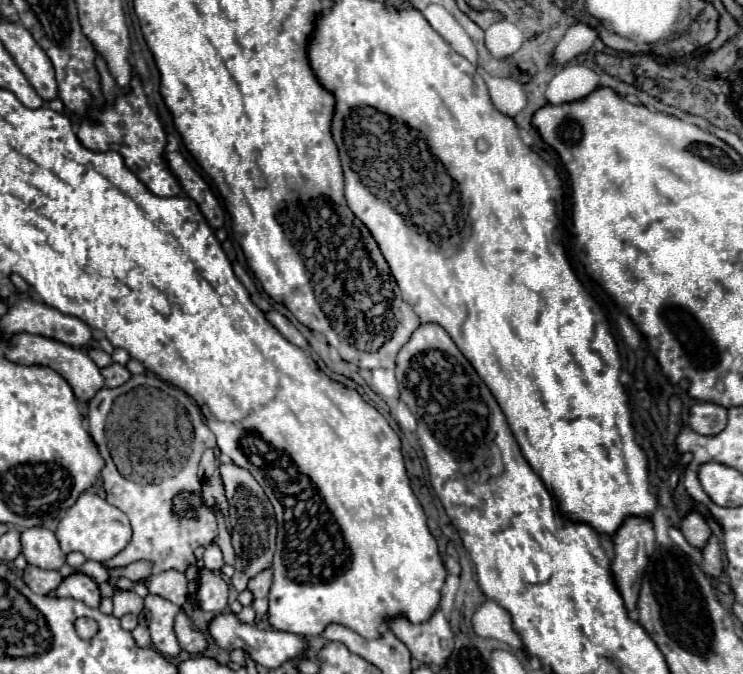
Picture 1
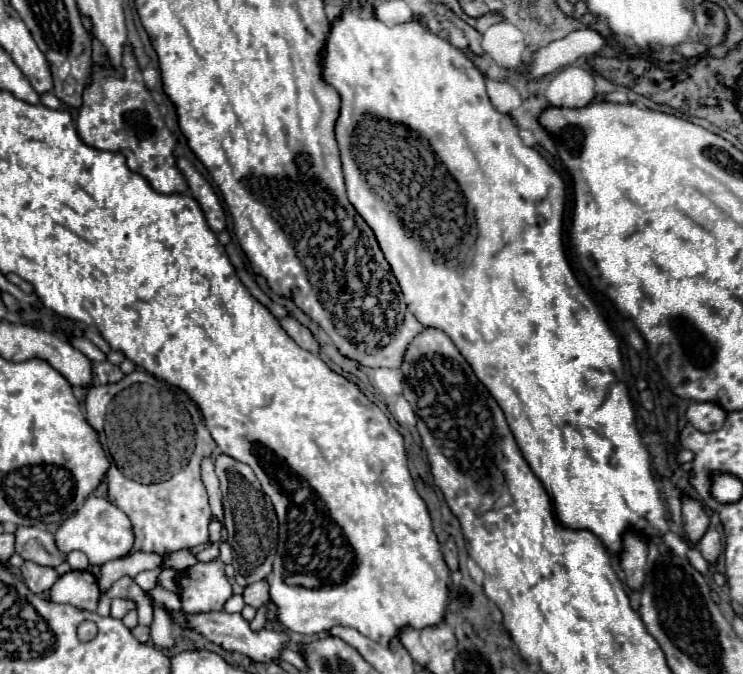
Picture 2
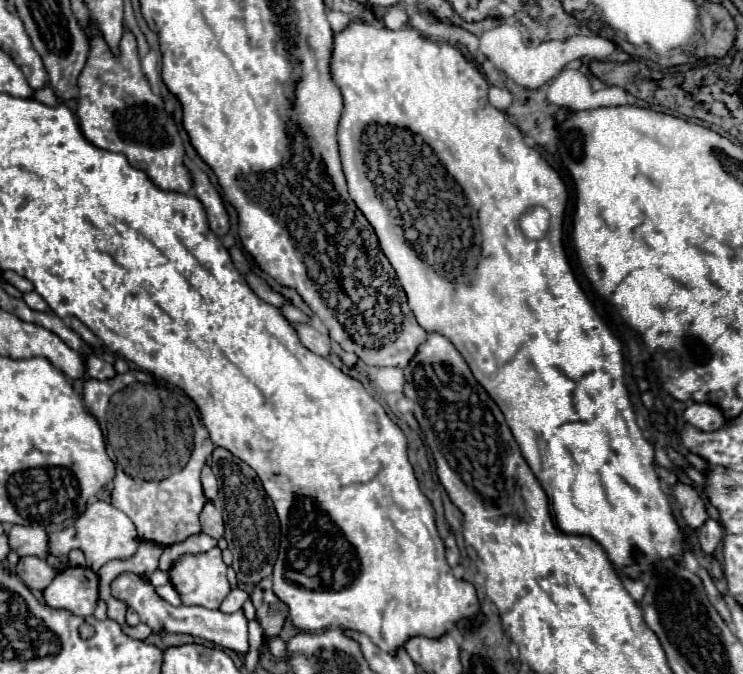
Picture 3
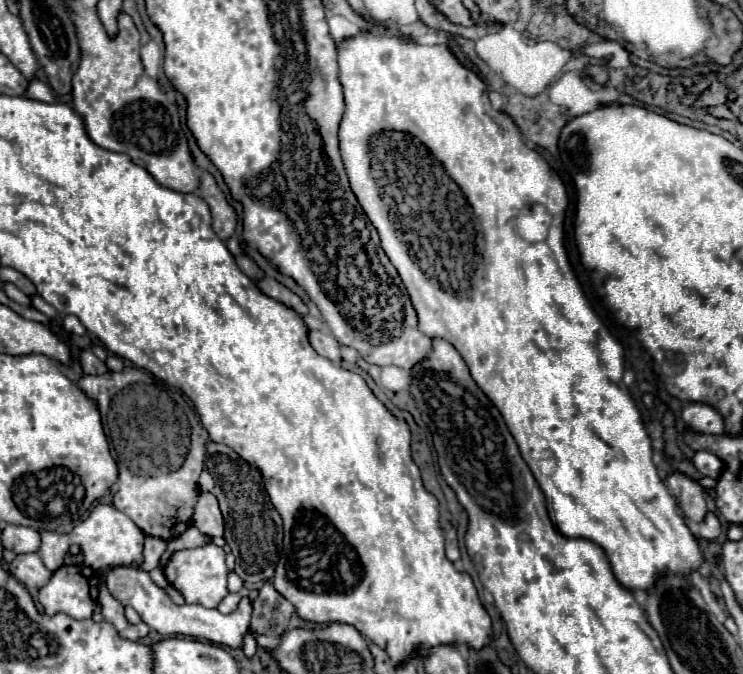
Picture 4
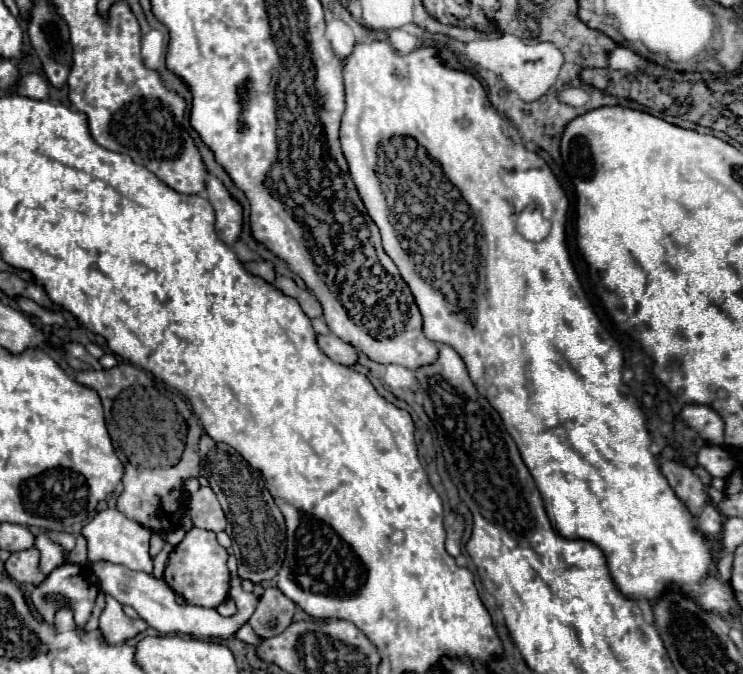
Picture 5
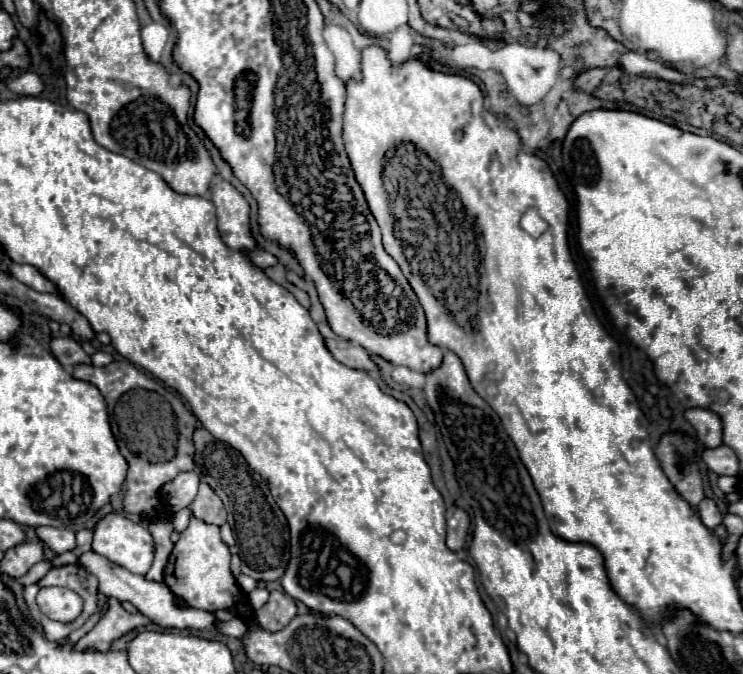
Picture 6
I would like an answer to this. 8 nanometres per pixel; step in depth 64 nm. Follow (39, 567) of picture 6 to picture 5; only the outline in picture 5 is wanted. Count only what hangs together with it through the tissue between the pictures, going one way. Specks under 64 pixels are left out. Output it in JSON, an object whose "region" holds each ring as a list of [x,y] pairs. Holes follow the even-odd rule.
{"region":[[[44,532],[36,536],[36,548],[42,554],[42,558],[40,558],[40,570],[44,574],[50,574],[54,568],[58,568],[64,562],[64,554],[66,554],[64,548],[58,542],[50,540]]]}

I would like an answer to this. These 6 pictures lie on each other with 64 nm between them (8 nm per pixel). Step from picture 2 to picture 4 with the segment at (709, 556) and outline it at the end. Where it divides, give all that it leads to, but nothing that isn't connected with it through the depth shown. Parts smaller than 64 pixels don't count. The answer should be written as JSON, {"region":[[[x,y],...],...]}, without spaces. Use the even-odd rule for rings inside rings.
{"region":[[[708,512],[706,518],[700,524],[694,526],[694,532],[702,540],[716,540],[720,536],[720,532],[722,532],[722,524],[712,512]]]}

